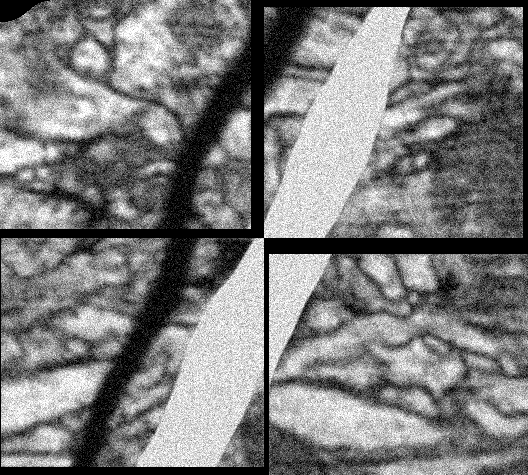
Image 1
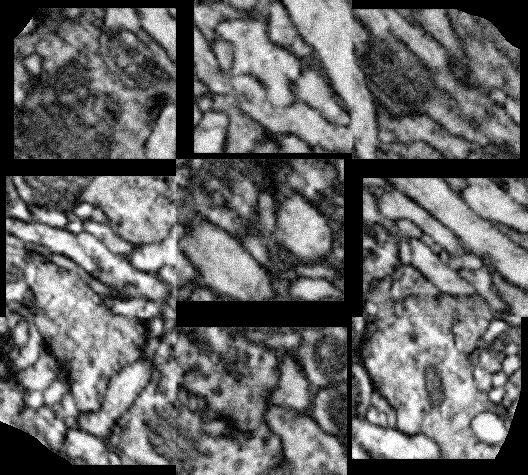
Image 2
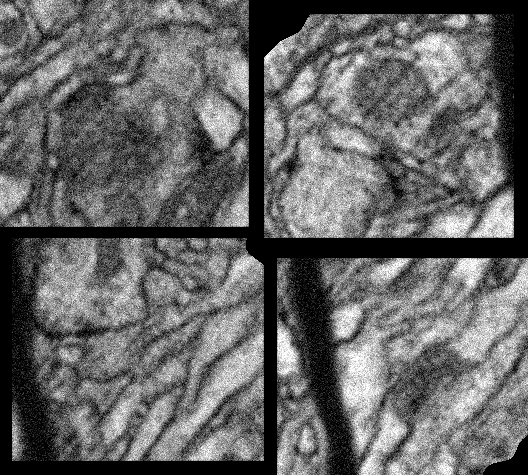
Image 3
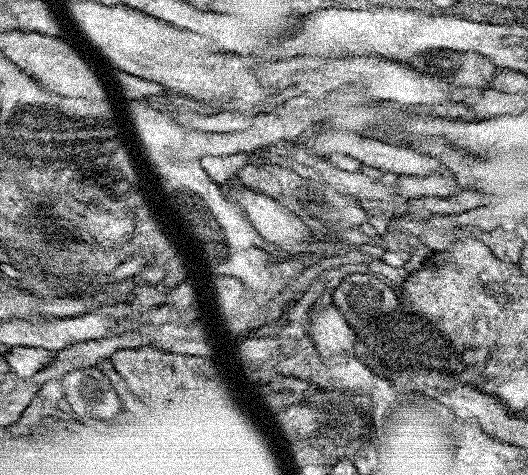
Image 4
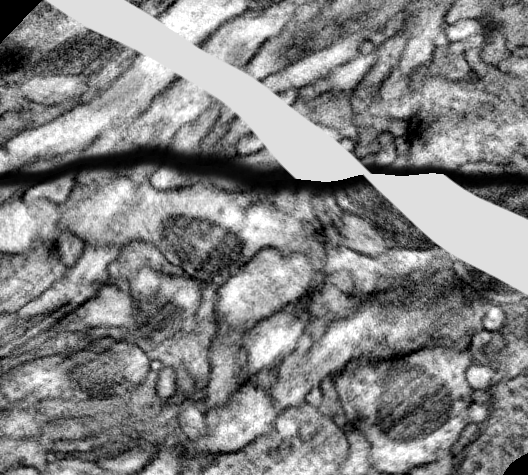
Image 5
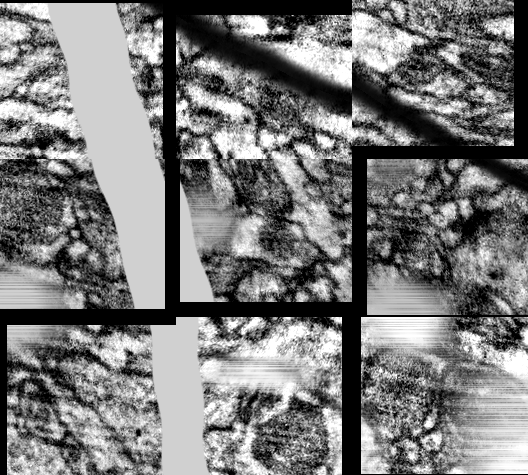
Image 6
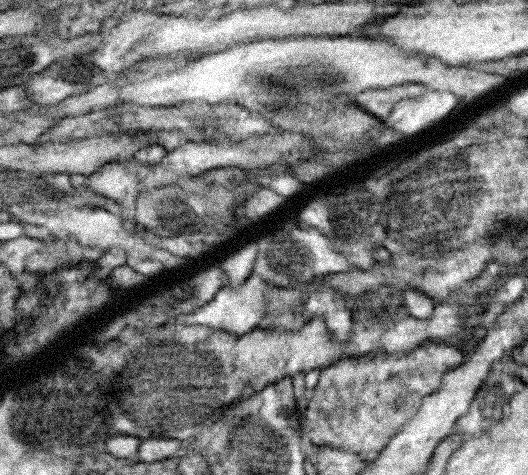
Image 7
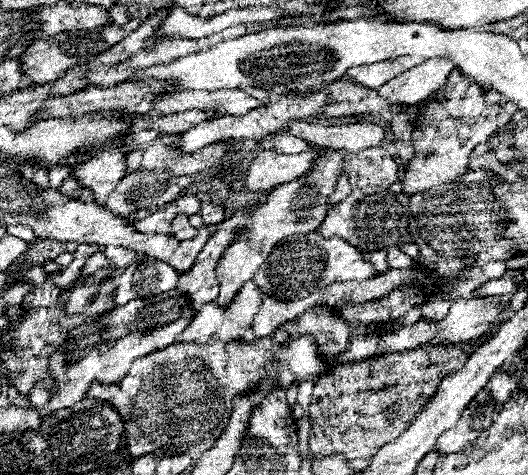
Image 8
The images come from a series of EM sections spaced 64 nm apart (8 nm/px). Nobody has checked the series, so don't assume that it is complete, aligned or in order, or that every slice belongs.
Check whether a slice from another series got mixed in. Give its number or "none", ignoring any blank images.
none

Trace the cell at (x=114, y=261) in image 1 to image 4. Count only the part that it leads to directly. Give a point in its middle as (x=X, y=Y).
(x=396, y=260)

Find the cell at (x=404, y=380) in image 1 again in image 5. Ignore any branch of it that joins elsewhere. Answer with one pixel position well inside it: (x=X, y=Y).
(x=206, y=236)

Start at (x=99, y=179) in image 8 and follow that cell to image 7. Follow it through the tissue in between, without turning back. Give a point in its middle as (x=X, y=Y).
(x=118, y=182)

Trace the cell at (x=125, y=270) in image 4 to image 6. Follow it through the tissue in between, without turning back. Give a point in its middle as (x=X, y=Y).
(x=79, y=249)

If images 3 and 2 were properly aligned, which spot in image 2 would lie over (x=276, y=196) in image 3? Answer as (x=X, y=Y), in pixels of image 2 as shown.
(x=38, y=339)

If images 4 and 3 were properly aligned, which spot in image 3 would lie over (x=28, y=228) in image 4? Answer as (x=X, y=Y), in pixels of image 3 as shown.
(x=113, y=168)

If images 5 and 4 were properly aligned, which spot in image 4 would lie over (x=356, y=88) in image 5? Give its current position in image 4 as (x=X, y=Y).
(x=411, y=201)

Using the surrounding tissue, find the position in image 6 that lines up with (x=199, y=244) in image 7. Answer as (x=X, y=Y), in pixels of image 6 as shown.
(x=384, y=196)

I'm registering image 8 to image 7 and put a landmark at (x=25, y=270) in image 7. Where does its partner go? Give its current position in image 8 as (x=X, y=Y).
(x=10, y=266)

